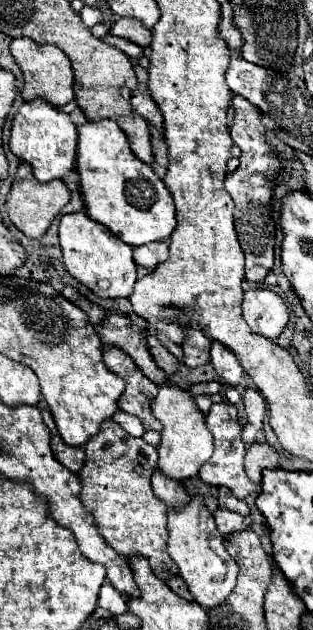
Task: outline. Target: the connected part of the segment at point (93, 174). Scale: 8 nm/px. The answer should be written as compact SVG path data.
M114 120L86 122L86 124L78 126L78 144L76 144L76 164L74 164L74 168L76 168L78 178L80 178L78 186L80 186L80 194L84 198L86 214L92 220L104 224L122 242L126 242L130 246L142 246L142 244L148 244L148 242L156 242L156 240L166 240L172 234L172 230L176 228L174 202L172 202L172 196L170 196L168 188L154 174L150 164L140 162L132 154L128 138L124 136L124 132L120 130L120 126Z

